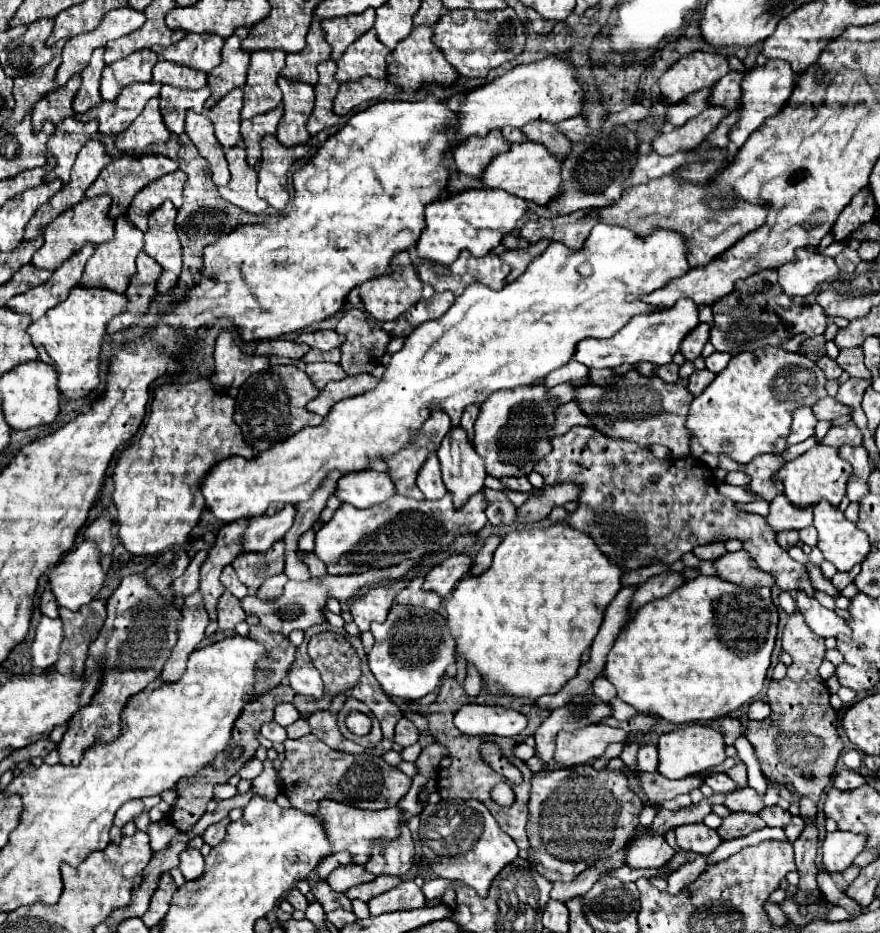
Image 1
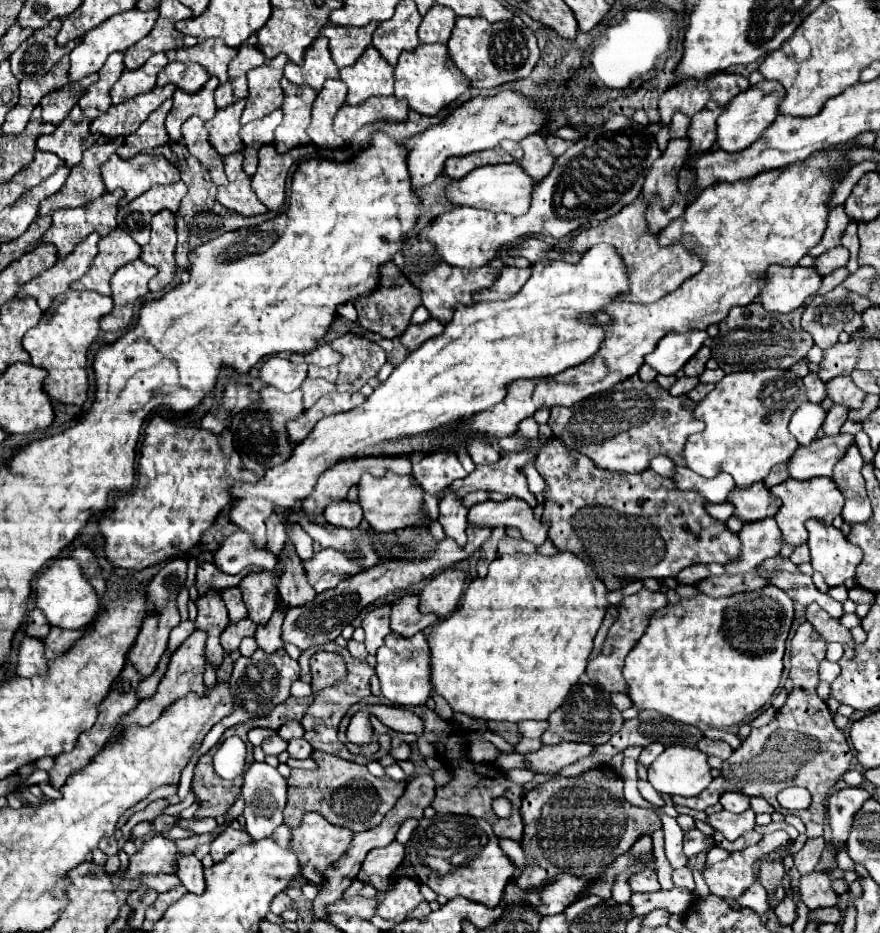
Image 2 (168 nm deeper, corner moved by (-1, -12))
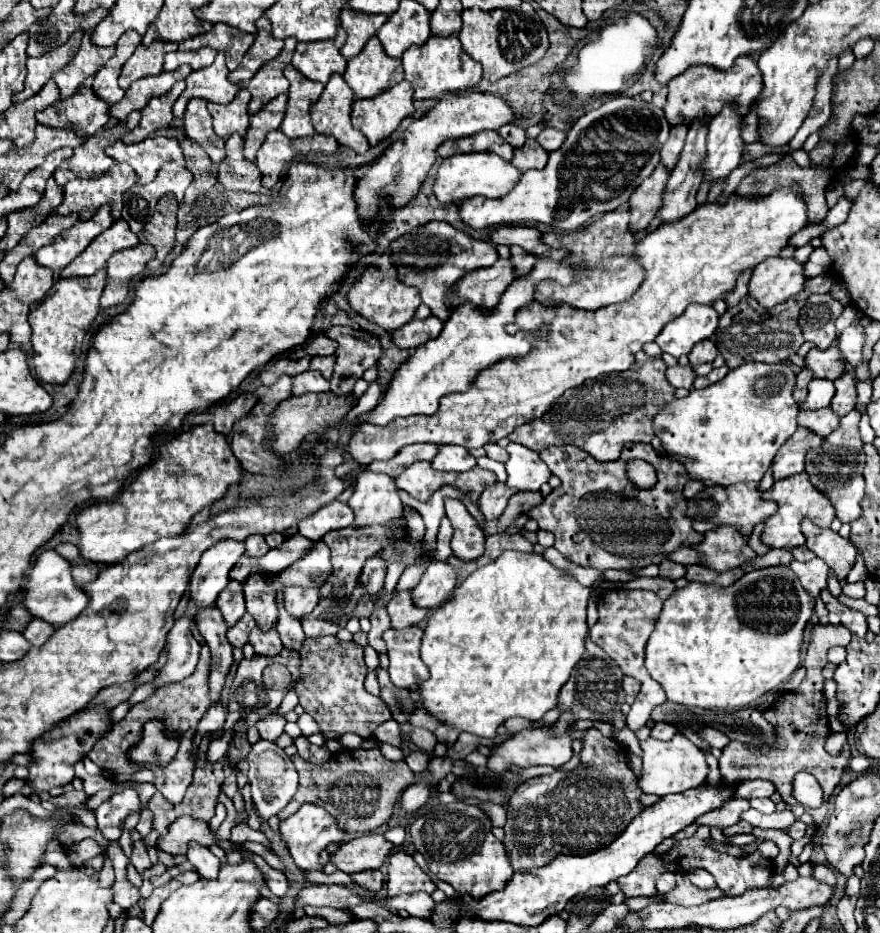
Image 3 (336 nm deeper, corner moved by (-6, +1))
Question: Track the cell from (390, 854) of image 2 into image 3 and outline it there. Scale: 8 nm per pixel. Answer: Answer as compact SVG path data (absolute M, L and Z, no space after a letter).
M369 832L343 842L341 848L331 856L331 860L339 870L347 874L379 870L393 850L395 846L383 834Z

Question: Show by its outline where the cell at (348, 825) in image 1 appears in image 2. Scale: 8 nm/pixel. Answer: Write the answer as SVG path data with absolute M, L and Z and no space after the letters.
M306 813L306 815L302 817L300 827L294 827L294 829L292 829L292 841L290 841L290 847L296 847L296 851L300 851L300 875L302 875L308 883L322 885L322 883L324 883L322 873L326 871L326 867L328 867L332 861L338 861L338 859L348 851L352 837L354 837L352 831L346 831L344 827L330 825L322 815Z

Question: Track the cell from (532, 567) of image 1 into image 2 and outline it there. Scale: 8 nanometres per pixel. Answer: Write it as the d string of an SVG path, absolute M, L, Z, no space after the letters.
M514 553L498 557L490 563L486 577L470 583L458 609L426 631L434 693L442 695L454 713L464 713L472 719L510 723L548 719L586 669L592 641L606 613L606 591L590 567L572 553L556 553L554 557Z

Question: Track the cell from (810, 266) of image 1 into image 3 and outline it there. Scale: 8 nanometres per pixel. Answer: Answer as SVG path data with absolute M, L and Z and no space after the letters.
M765 258L751 276L749 296L757 298L765 308L773 308L805 288L803 264L795 258Z

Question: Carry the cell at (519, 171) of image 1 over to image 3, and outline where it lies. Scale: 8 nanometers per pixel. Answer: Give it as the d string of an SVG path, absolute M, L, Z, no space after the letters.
M457 154L453 158L443 160L437 172L437 180L433 192L439 202L451 204L471 196L483 196L479 192L495 192L485 198L501 198L513 190L513 186L521 180L521 170L517 170L509 160L499 158L497 154Z

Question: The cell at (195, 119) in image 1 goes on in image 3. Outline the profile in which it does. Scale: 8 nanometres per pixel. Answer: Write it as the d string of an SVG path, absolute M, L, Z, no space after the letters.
M193 98L187 104L183 116L183 128L189 138L193 138L213 160L213 164L221 164L225 160L225 140L217 138L211 126L207 102L201 98Z

